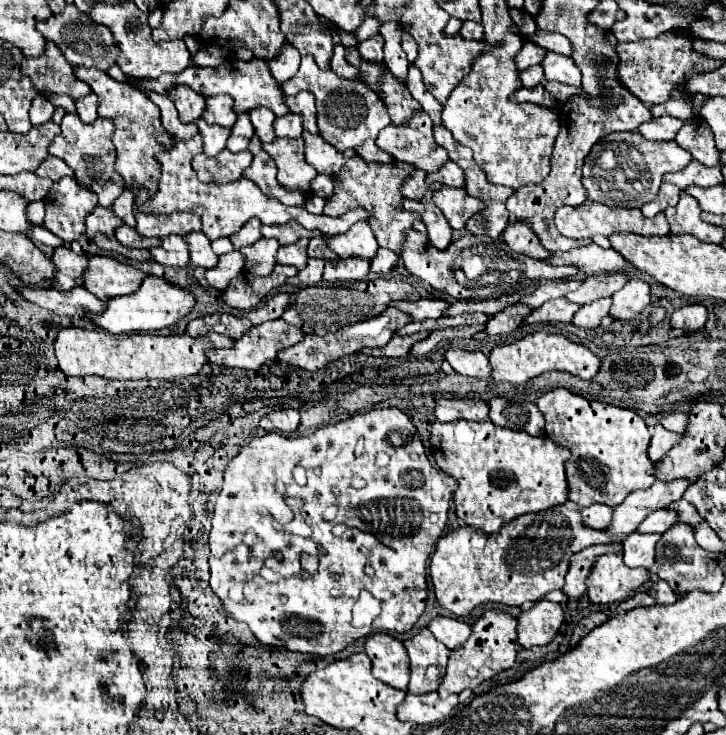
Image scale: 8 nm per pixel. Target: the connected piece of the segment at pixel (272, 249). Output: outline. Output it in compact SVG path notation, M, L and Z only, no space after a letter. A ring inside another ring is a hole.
M259 239L257 243L253 243L249 247L243 247L241 253L247 257L245 273L247 275L257 275L257 277L271 275L271 271L275 267L277 249L279 249L277 239Z

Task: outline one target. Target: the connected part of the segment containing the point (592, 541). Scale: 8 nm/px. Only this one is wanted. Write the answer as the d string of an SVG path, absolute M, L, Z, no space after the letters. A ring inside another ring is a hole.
M565 503L563 507L517 517L495 535L473 527L447 533L437 541L429 577L439 605L457 617L467 617L487 603L523 607L537 603L553 589L561 589L571 555L599 543L615 541L603 531L585 527L579 509L573 503Z

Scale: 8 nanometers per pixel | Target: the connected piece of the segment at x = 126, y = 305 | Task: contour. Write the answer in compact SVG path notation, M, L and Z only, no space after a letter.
M151 275L149 279L145 279L145 283L141 285L139 291L135 291L131 295L125 295L125 297L113 297L113 299L109 299L109 305L107 305L105 313L87 315L87 317L95 325L99 325L99 327L103 327L103 329L107 329L109 333L115 333L115 335L131 333L131 331L153 333L153 331L173 327L179 319L183 319L191 313L193 305L195 305L195 297L187 289L183 289L179 285L173 285L173 283L167 283L161 277Z

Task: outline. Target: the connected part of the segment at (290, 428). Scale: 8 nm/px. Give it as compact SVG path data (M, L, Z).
M281 409L261 417L259 425L265 431L279 431L279 433L293 433L299 427L299 411L295 409Z

